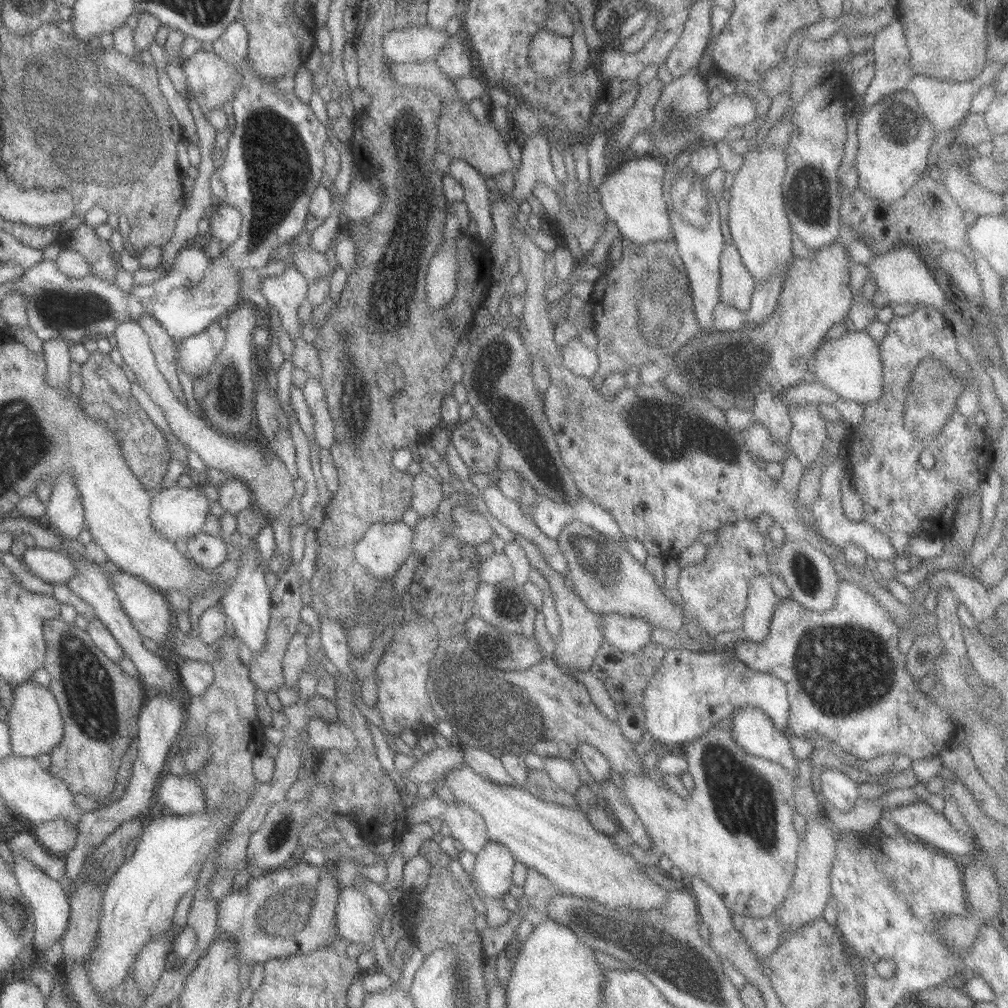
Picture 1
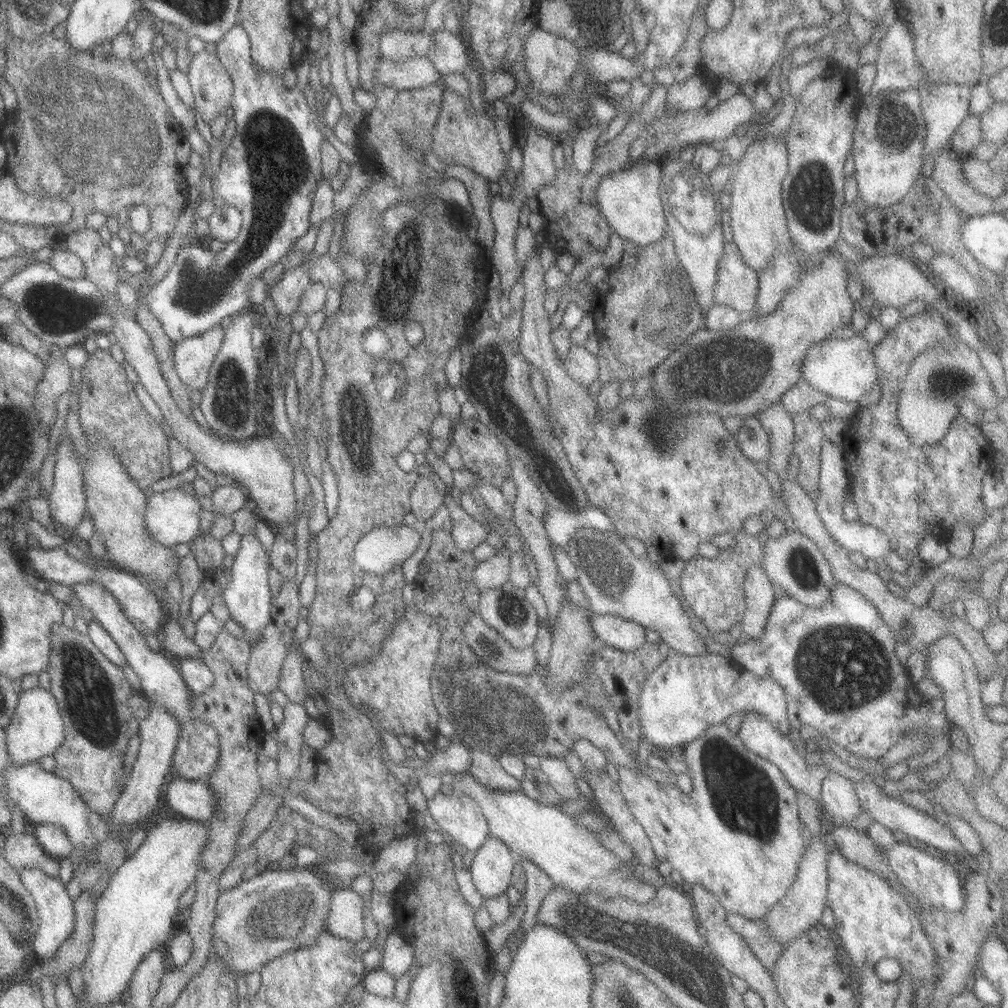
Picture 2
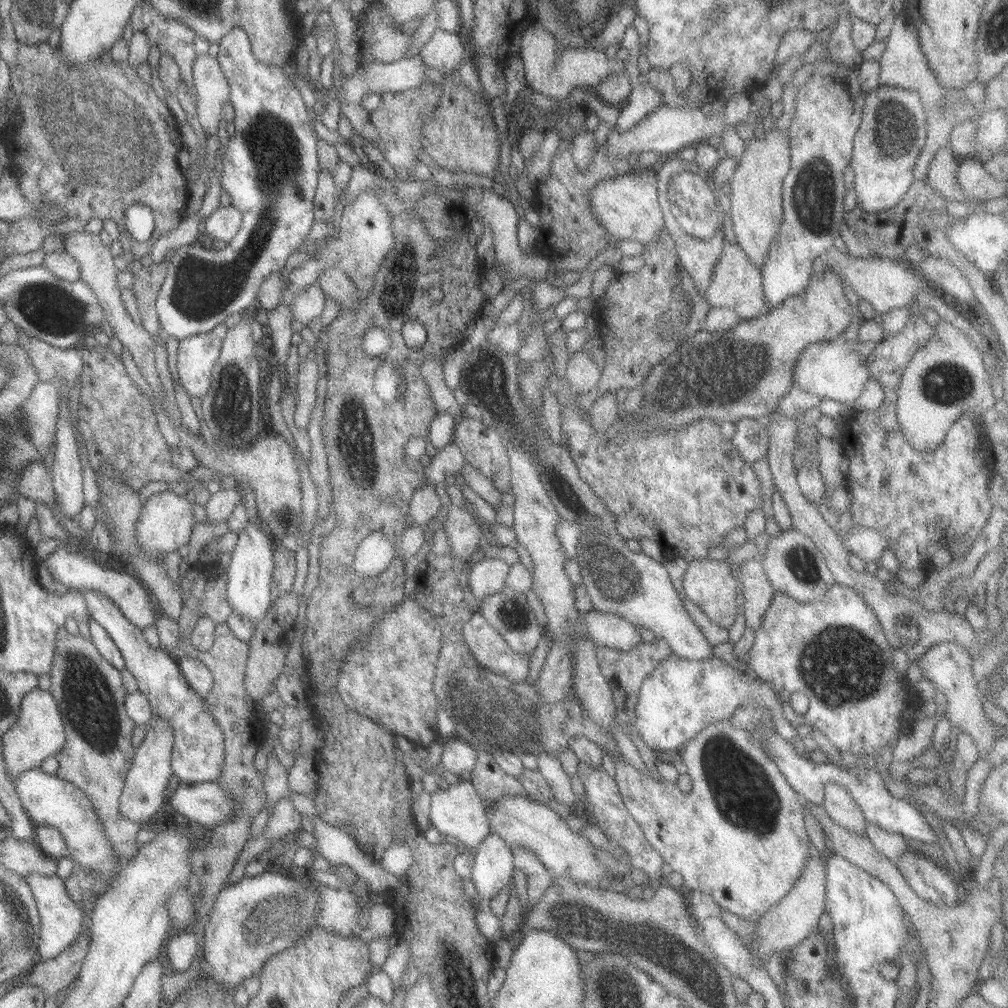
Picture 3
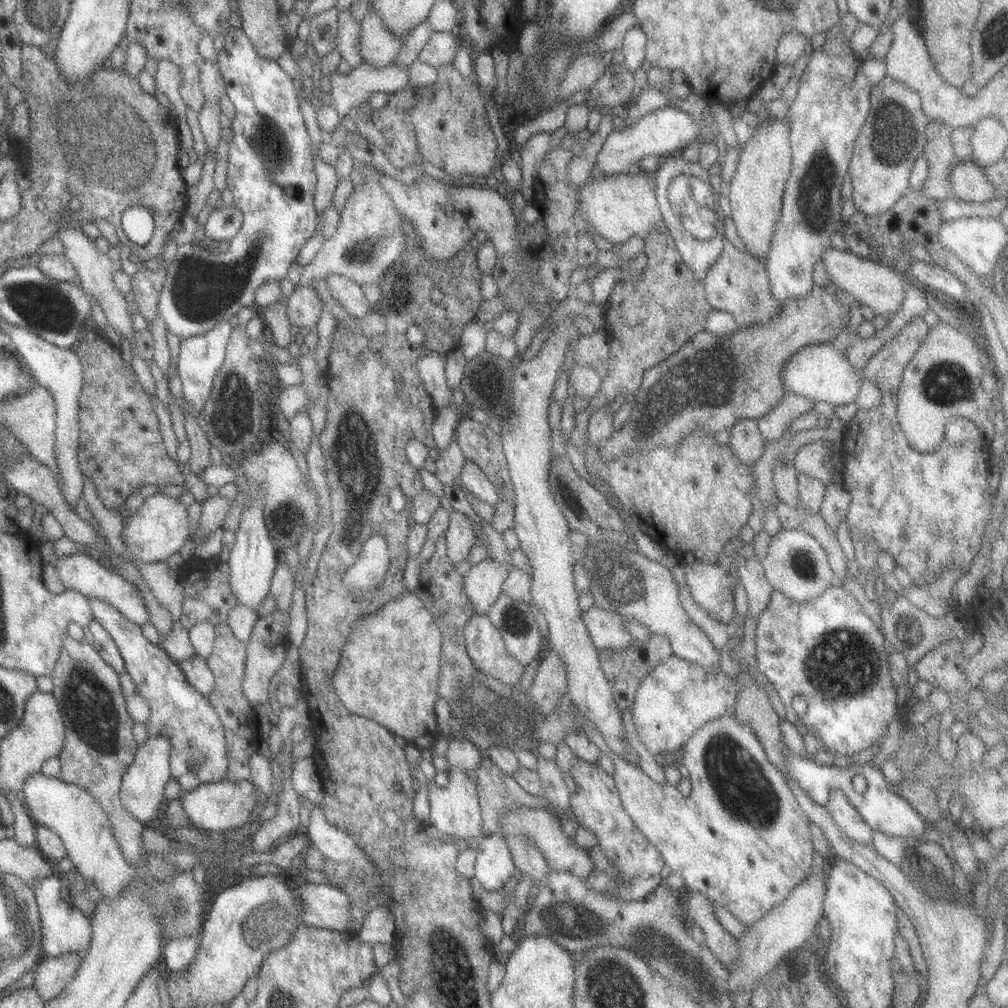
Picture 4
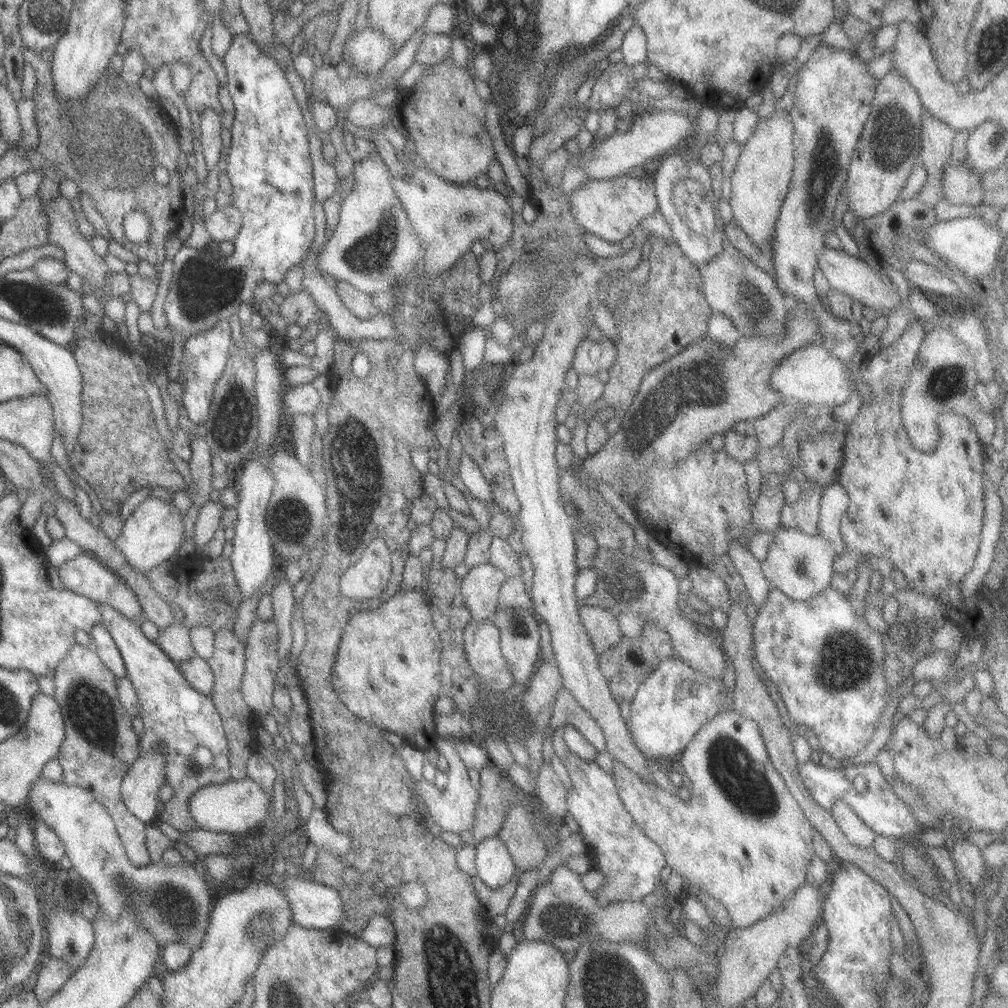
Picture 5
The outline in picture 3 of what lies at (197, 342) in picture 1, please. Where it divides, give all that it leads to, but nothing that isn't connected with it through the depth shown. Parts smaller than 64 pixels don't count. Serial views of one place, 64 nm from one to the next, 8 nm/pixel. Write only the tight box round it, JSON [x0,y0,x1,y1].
[175,323,227,400]

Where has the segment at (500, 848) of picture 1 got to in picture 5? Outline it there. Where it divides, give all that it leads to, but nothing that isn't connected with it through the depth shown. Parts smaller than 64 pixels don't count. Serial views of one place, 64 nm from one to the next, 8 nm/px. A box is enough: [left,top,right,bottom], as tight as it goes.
[473,835,518,890]

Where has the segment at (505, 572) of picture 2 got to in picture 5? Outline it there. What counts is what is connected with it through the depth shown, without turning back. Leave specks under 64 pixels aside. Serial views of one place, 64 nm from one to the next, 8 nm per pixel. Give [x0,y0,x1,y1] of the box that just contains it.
[460,562,505,622]

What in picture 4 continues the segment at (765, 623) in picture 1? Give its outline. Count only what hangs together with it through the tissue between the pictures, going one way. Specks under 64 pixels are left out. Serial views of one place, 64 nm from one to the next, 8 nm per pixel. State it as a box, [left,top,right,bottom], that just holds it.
[736,556,772,621]

